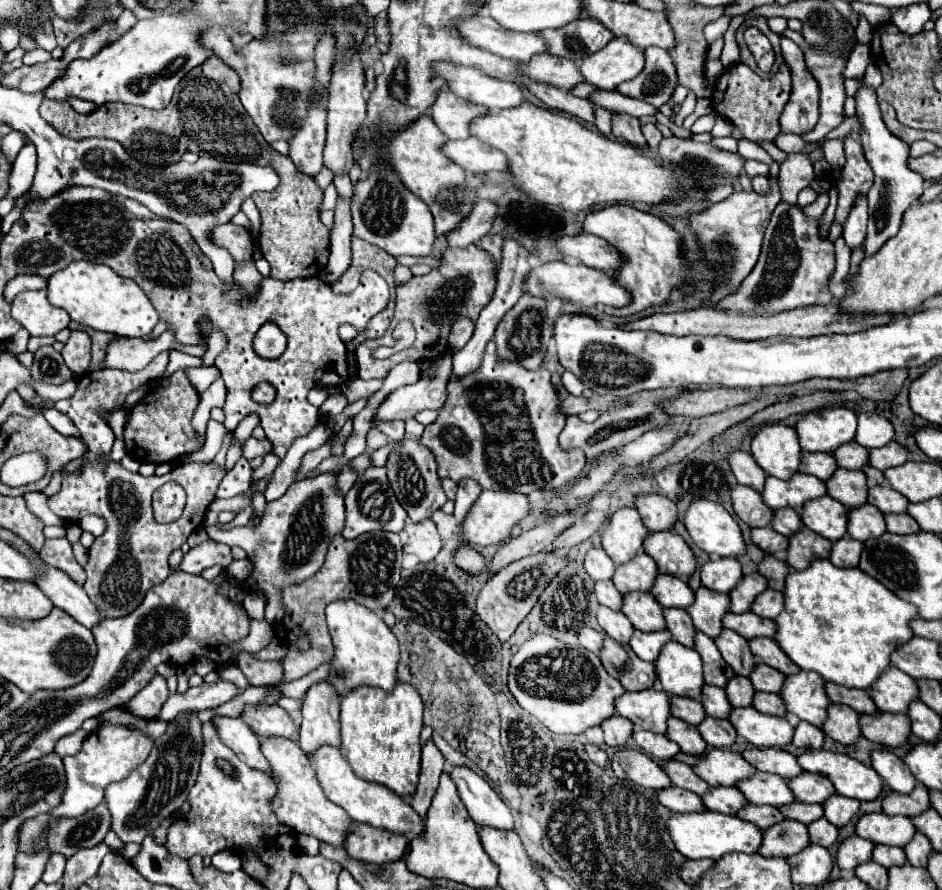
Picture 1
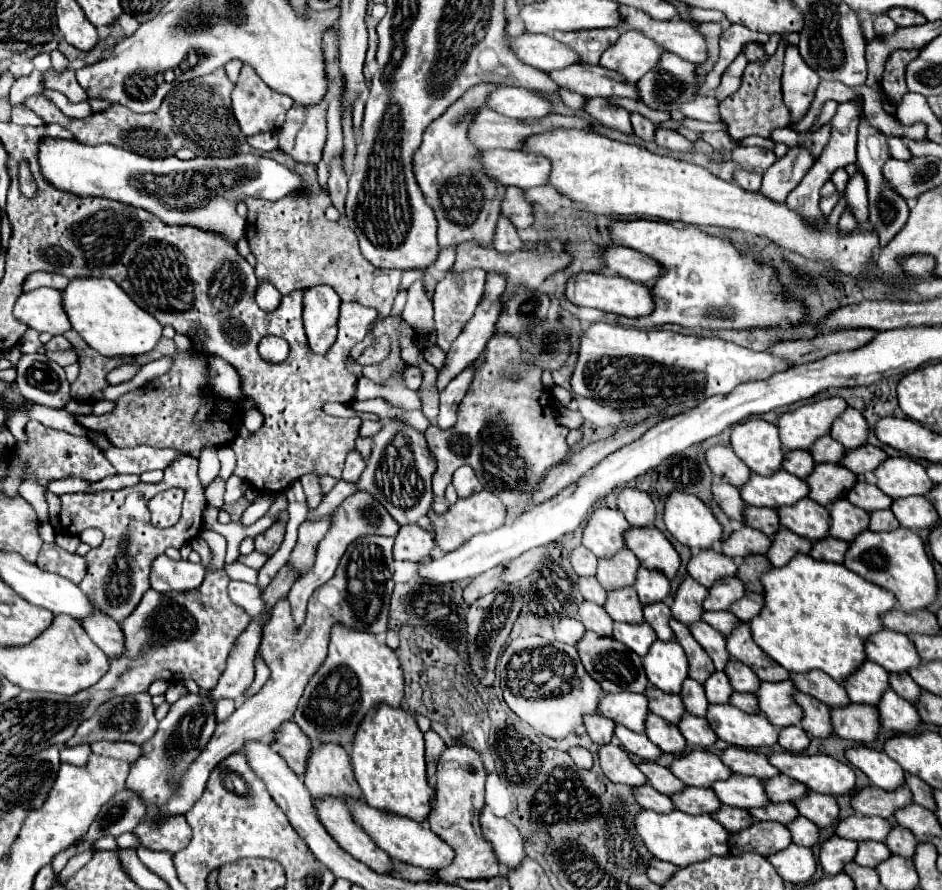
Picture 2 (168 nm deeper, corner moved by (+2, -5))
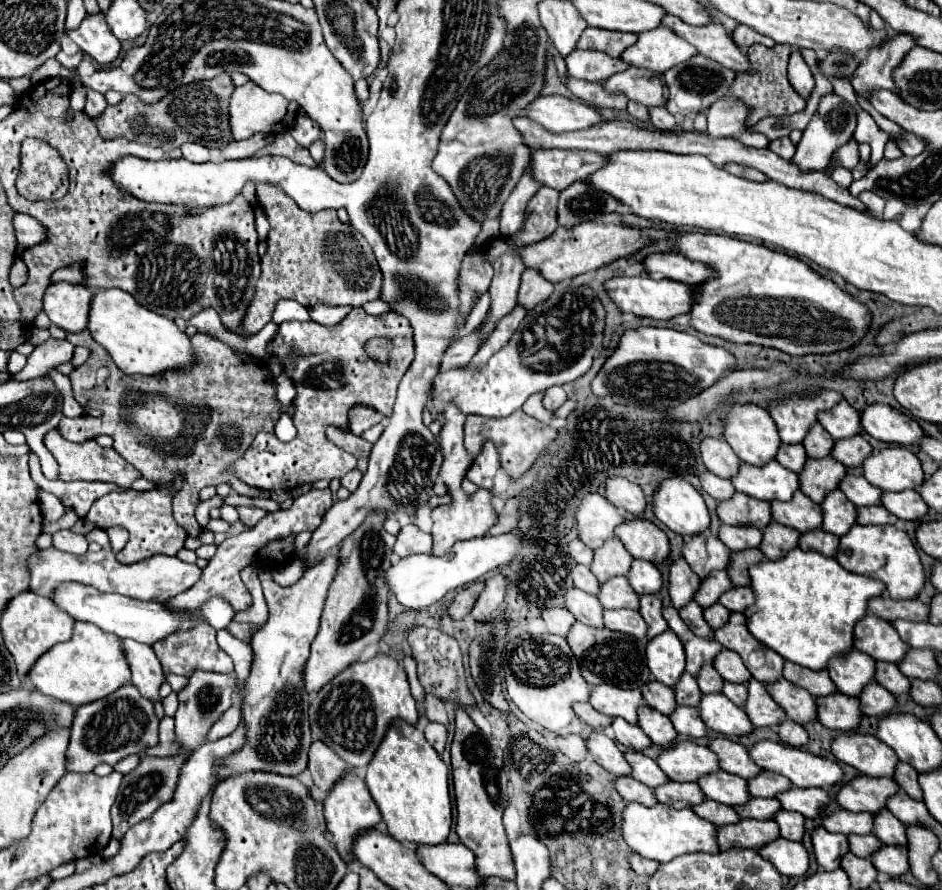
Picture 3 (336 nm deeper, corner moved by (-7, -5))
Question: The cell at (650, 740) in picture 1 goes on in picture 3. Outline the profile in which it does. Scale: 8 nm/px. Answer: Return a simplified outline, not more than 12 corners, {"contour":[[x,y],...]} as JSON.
{"contour":[[613,719],[615,739],[629,749],[645,751],[651,739],[639,725]]}

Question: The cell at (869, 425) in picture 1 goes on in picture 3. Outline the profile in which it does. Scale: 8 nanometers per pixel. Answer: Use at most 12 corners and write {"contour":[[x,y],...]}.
{"contour":[[847,401],[819,415],[833,439],[863,431],[861,415]]}

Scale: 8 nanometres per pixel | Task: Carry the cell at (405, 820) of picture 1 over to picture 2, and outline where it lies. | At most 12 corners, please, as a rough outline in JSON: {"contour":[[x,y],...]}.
{"contour":[[358,801],[354,821],[394,861],[440,871],[454,851],[430,827]]}

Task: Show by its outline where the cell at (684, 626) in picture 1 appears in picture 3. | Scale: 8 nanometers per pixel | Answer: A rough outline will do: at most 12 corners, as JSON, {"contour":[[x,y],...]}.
{"contour":[[641,595],[649,639],[669,629],[659,595]]}

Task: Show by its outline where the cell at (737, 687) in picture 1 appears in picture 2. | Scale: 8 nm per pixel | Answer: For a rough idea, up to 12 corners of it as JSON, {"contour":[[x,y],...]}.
{"contour":[[724,671],[704,681],[708,703],[728,703],[732,687]]}

